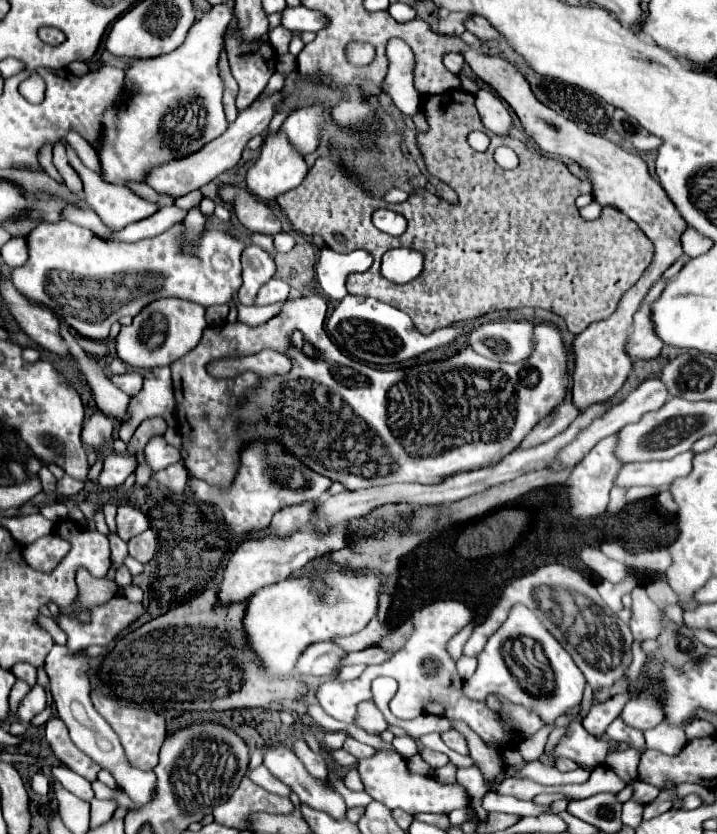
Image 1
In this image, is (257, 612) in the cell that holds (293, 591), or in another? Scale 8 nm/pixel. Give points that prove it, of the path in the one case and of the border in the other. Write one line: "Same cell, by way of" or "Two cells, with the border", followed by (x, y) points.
Same cell, by way of (275, 604)

